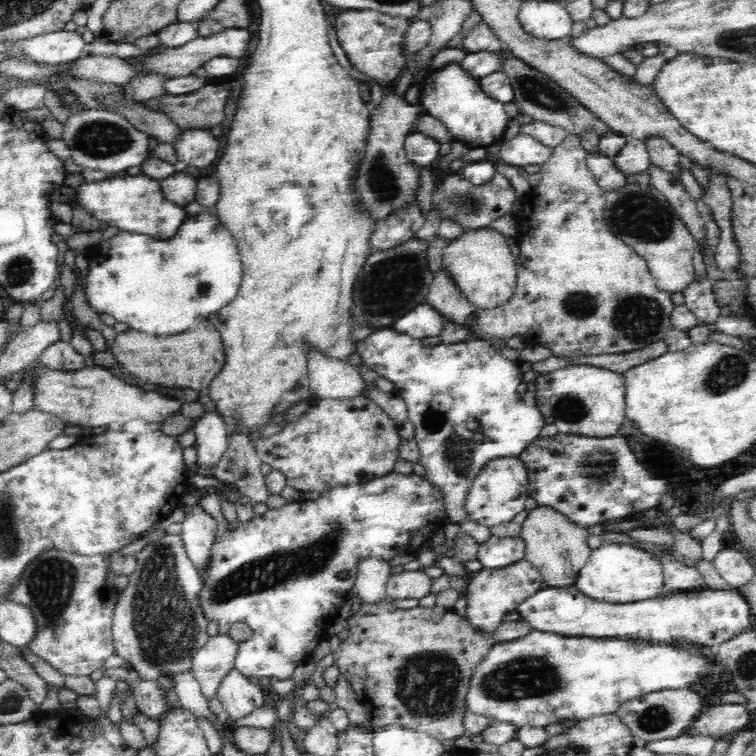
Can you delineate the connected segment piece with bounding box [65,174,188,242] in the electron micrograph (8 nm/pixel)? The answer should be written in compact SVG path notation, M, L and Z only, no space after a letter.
M144 174L126 175L125 177L109 176L96 182L82 182L71 188L72 196L65 202L70 210L84 210L98 221L106 222L120 230L135 231L138 234L148 234L158 240L172 240L176 230L188 216L184 207L178 206L164 198L159 187L159 181Z

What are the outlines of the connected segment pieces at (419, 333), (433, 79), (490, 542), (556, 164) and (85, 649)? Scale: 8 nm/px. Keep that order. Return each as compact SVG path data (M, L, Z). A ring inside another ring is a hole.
M427 302L413 307L406 314L400 315L389 324L394 332L405 334L414 339L436 336L444 319L441 314Z
M457 62L428 74L421 89L423 113L440 120L452 137L464 139L475 147L483 147L502 138L508 127L509 118L504 111L504 103L484 95L478 82L468 78L457 67Z
M492 538L478 543L476 560L482 568L493 569L518 562L525 553L525 542L522 538Z
M567 132L567 135L560 141L560 144L552 149L548 160L542 165L541 178L522 198L520 198L520 208L512 213L516 223L518 223L518 232L516 236L519 248L518 254L515 255L516 265L516 282L510 295L510 298L502 305L491 309L475 309L469 326L473 338L478 338L489 342L496 351L507 360L519 362L519 350L513 349L506 345L506 341L512 336L523 336L528 345L542 345L549 348L553 355L564 357L566 359L579 358L578 356L596 356L598 354L620 354L638 350L651 342L660 341L662 335L672 327L670 324L669 314L674 306L671 301L671 293L660 290L652 275L649 273L647 262L632 250L630 246L618 240L601 222L601 212L603 207L603 196L601 195L600 185L597 184L592 173L586 165L585 150L582 146L582 139L576 132Z
M48 550L32 562L17 586L13 601L30 606L40 628L39 636L29 652L44 658L60 673L90 675L104 666L104 661L115 653L111 628L118 595L108 580L111 578L113 555L84 556L63 550Z

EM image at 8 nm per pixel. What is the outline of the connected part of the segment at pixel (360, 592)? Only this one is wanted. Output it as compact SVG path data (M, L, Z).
M367 556L360 559L355 579L355 596L357 602L370 603L384 601L384 585L391 576L390 559Z

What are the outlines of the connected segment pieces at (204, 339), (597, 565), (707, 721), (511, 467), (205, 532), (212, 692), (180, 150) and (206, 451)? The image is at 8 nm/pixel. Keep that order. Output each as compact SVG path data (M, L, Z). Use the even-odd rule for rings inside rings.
M208 320L200 322L196 328L182 334L172 334L168 338L156 338L138 332L120 332L108 341L107 351L114 356L126 372L146 382L164 382L170 388L206 388L214 374L224 362L223 344L220 332L210 326Z
M603 544L590 551L574 586L592 601L620 605L663 595L664 579L657 560L647 551L632 545Z
M720 702L696 718L687 730L690 735L722 736L749 728L754 722L752 712L746 704Z
M516 455L497 456L487 460L472 479L469 489L464 497L461 509L465 516L486 526L492 526L501 522L513 520L513 516L524 510L524 501L527 494L527 484L529 481L528 467L526 463Z
M202 503L191 507L191 511L185 513L181 535L188 555L199 570L204 570L205 563L208 562L207 556L216 531L217 520Z
M224 635L210 637L190 657L191 671L201 686L201 693L212 705L217 699L217 688L223 676L235 663L236 642Z
M190 129L180 131L171 140L173 154L181 168L206 168L216 161L219 143L208 130Z
M218 409L204 413L197 418L195 435L196 463L200 465L201 471L208 470L207 476L212 476L210 470L220 464L229 442L226 417Z

